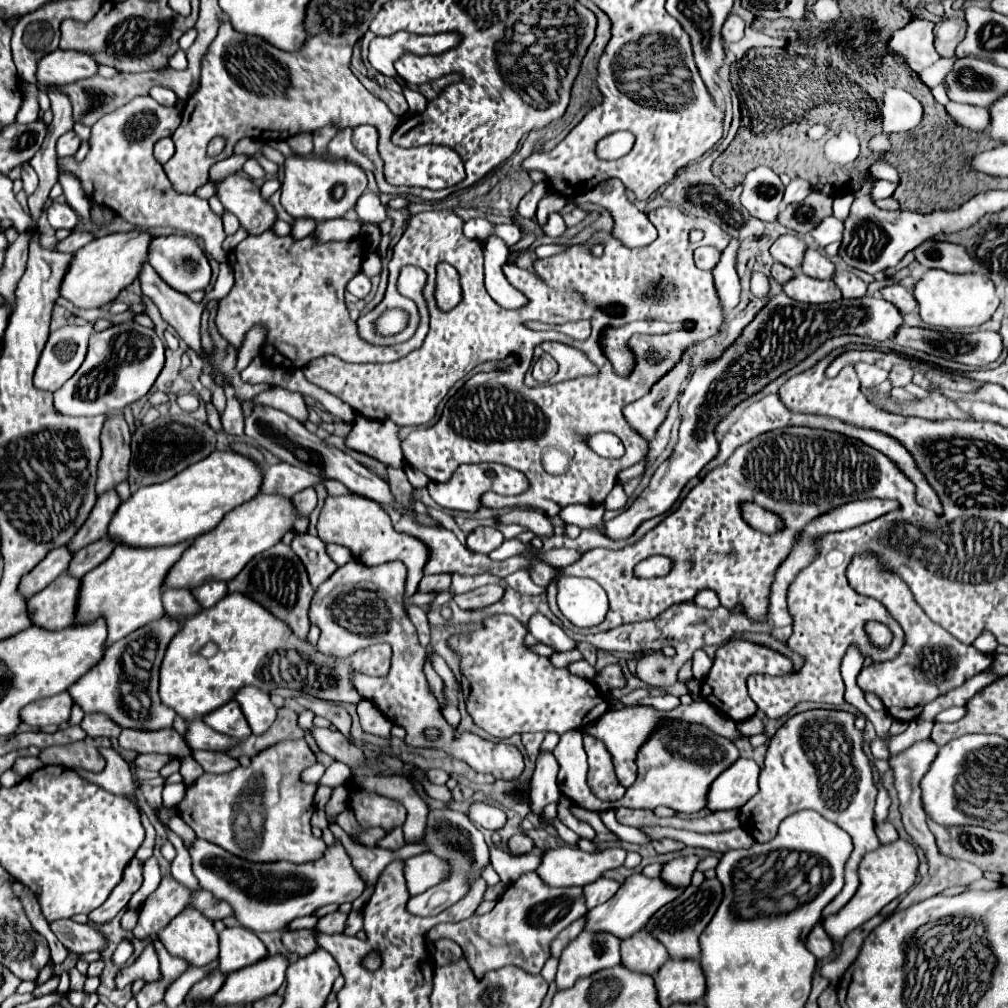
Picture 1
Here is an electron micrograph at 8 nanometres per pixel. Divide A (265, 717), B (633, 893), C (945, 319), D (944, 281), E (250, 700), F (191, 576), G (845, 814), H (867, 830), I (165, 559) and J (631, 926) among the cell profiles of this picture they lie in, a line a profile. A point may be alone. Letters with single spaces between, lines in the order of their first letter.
A E
B J
C D
F
G H
I

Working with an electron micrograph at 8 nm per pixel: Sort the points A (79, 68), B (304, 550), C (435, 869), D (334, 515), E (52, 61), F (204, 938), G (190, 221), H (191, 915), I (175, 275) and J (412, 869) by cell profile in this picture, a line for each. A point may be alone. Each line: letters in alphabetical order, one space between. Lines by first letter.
A E
B
C J
D
F H
G
I

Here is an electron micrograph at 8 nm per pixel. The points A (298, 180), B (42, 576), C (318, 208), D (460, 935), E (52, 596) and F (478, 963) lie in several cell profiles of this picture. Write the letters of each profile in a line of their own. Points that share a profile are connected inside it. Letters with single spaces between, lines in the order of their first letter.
A C
B
D F
E

